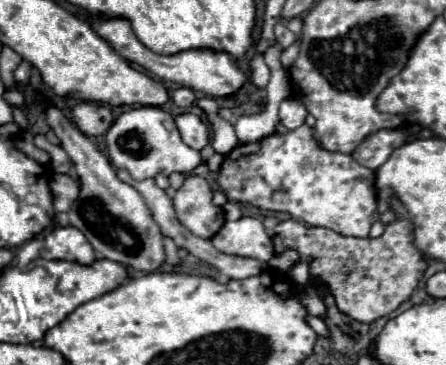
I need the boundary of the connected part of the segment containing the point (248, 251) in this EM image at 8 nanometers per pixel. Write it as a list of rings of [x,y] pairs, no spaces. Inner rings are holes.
[[[240,217],[238,221],[226,221],[212,237],[212,245],[228,255],[252,257],[268,263],[274,257],[272,239],[264,225],[256,217]]]

